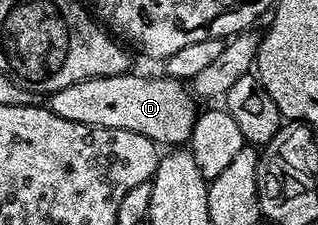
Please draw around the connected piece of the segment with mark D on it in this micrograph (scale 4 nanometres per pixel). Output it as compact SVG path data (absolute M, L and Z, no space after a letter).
M158 74L152 80L149 76L93 76L90 80L75 82L63 90L52 93L48 97L47 107L59 118L67 118L67 122L83 122L92 128L122 128L131 130L135 134L143 134L158 146L181 146L188 141L193 124L197 121L199 108L193 105L195 96L182 81L170 80L164 74Z

